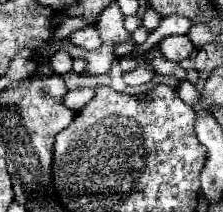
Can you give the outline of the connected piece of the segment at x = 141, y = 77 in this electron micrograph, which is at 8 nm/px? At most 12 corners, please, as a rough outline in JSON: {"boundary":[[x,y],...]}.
{"boundary":[[141,63],[135,71],[125,73],[127,85],[143,85],[155,77],[151,63]]}

